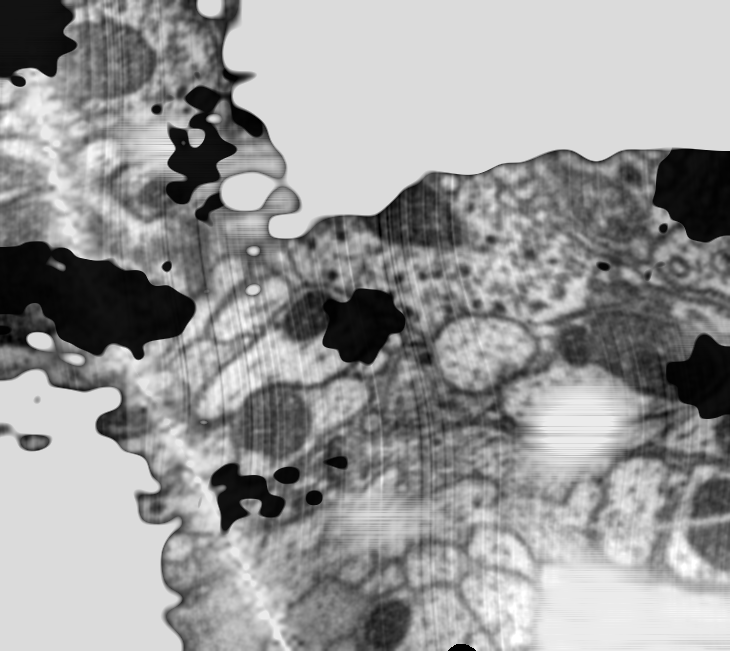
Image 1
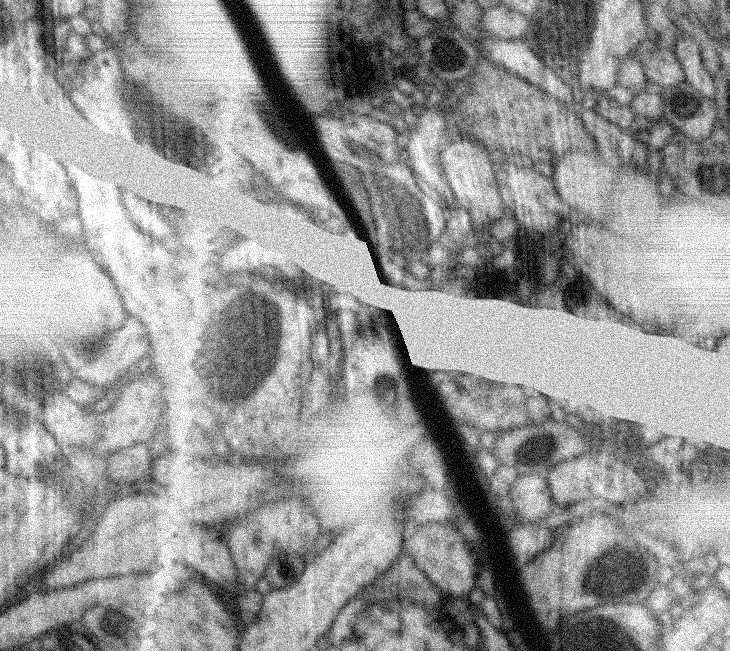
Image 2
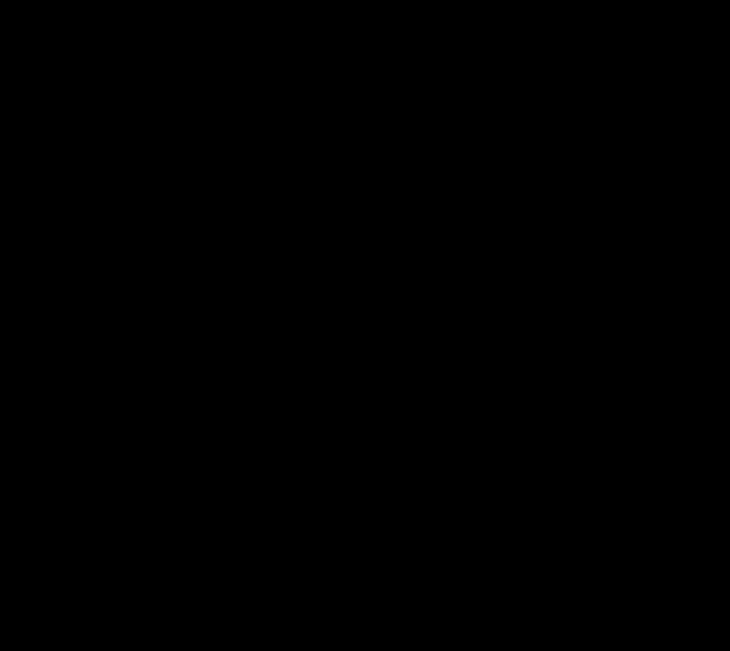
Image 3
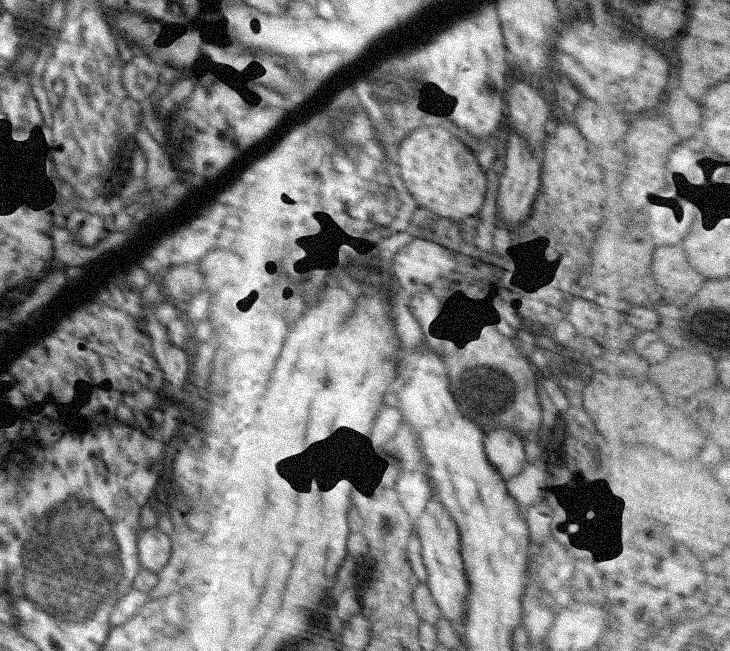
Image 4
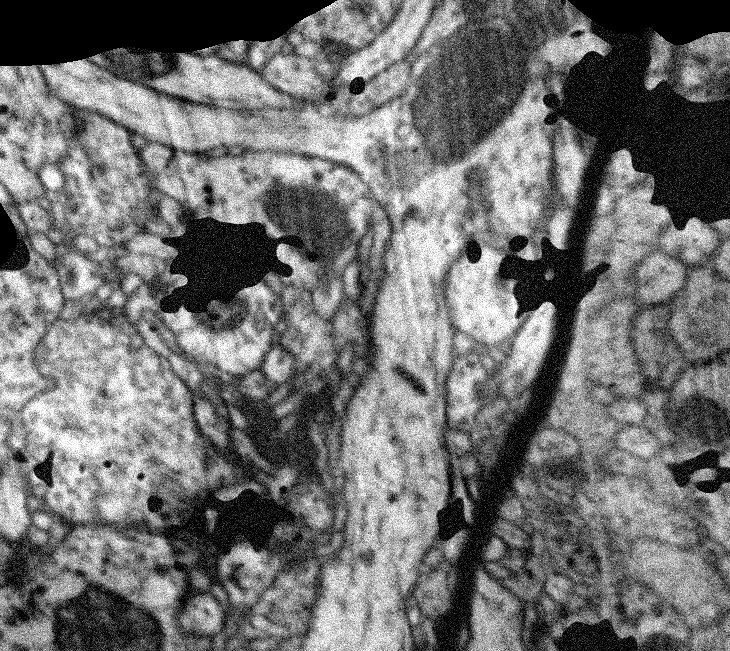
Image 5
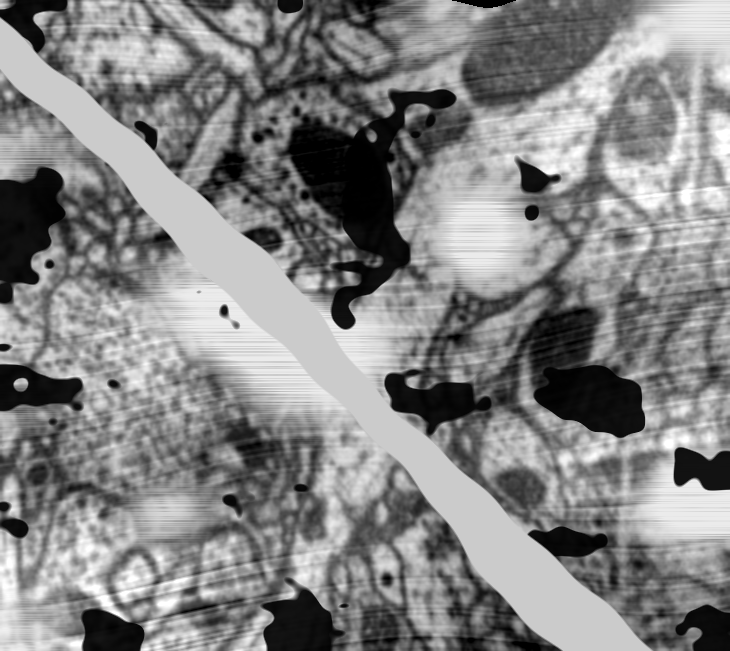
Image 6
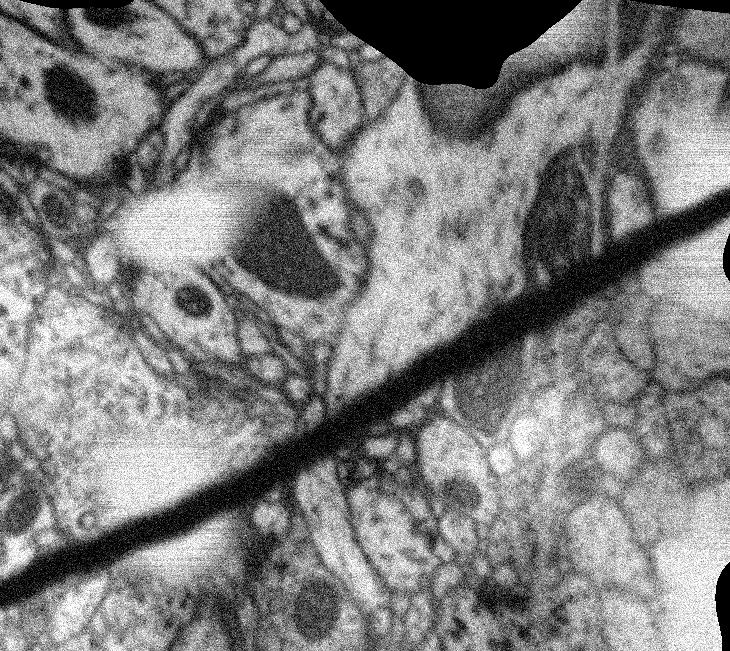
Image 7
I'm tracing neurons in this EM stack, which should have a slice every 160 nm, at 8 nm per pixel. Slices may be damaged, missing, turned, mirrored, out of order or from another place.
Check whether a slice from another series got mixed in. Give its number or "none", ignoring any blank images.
2

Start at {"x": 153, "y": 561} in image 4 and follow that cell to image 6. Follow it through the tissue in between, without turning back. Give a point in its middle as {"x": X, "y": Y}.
{"x": 134, "y": 580}

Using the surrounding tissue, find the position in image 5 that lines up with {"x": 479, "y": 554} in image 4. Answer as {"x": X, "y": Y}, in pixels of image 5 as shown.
{"x": 476, "y": 620}

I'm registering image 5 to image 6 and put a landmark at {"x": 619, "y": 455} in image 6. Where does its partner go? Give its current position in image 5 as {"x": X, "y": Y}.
{"x": 581, "y": 460}

